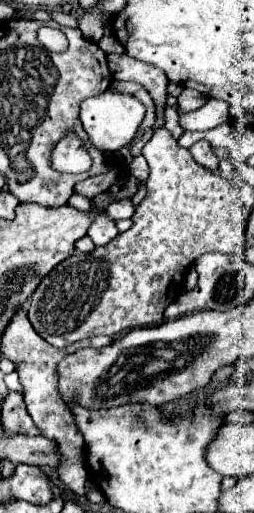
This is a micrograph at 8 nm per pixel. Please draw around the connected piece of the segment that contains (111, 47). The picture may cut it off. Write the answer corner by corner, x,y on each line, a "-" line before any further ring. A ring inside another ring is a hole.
103,36
99,42
97,42
107,54
123,54
123,46
113,38
113,36

